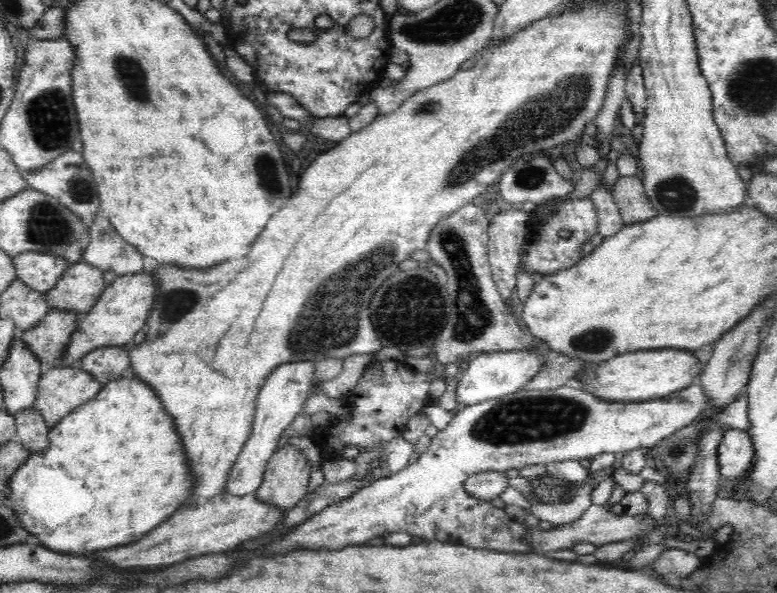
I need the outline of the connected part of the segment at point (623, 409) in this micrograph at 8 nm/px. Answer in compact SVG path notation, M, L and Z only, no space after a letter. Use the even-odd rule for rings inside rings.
M691 384L687 388L664 396L642 402L606 402L598 400L593 394L576 387L562 386L552 390L526 390L500 398L484 399L482 402L458 407L450 424L432 437L430 448L420 458L406 468L370 483L354 496L326 506L322 512L314 514L300 526L292 528L282 540L274 540L266 550L296 550L296 546L308 546L312 550L324 546L328 550L338 550L348 544L362 544L374 538L374 528L384 532L404 532L410 536L419 536L428 541L472 546L494 550L495 552L532 552L539 554L538 548L530 542L530 530L526 523L512 520L504 509L493 507L484 501L470 497L464 491L469 477L478 473L500 473L508 469L521 469L530 464L546 464L562 460L591 459L602 452L626 453L632 450L651 448L670 437L683 427L704 416L709 406L707 394L700 385Z

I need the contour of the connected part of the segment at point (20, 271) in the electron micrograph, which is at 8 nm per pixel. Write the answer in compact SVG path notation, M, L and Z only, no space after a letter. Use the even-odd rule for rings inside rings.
M24 253L13 257L18 281L37 293L47 293L54 289L69 266L68 261L42 253Z

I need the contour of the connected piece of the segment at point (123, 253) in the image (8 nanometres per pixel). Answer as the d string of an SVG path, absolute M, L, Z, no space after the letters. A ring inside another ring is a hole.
M97 213L89 227L89 235L90 244L83 252L86 264L102 271L112 270L118 276L145 269L147 258L116 232L108 218Z

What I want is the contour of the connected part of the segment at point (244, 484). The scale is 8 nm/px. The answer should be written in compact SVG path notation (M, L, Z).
M292 362L280 365L265 378L265 383L259 388L260 392L256 397L252 431L229 470L228 482L225 483L226 492L242 497L255 493L262 485L268 461L283 441L283 432L299 415L302 404L311 392L314 370L314 362Z

